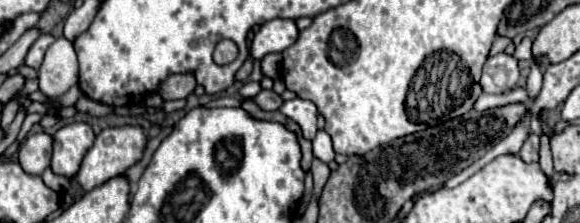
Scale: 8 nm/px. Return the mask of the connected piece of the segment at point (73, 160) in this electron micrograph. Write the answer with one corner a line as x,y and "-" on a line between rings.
69,123
55,133
55,149
51,169
61,177
75,177
81,169
81,161
93,145
95,133
87,123

